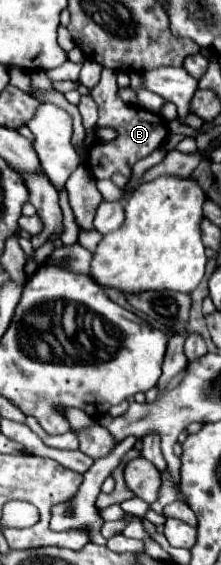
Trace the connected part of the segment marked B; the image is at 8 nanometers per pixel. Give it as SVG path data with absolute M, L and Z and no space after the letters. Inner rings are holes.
M103 69L101 73L101 81L97 83L97 87L91 89L91 95L95 99L95 103L99 105L99 127L111 127L117 131L117 139L113 141L95 141L89 149L87 149L87 165L93 173L95 179L111 179L111 175L121 173L125 177L131 175L131 167L135 165L135 161L151 155L155 149L159 149L163 145L163 139L167 137L167 123L163 123L161 115L155 115L147 109L139 109L139 107L131 107L127 103L123 103L117 95L117 81L115 81L115 71L111 69Z

